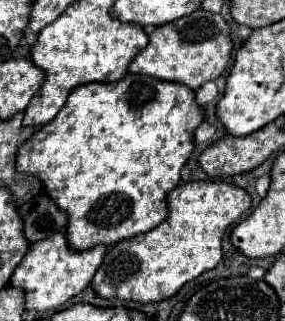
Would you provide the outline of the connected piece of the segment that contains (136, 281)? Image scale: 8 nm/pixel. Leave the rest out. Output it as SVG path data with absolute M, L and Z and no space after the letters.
M198 180L176 186L166 196L168 216L154 230L126 238L110 246L104 262L92 278L92 288L100 298L134 300L142 304L172 298L186 282L212 270L222 258L222 236L226 228L242 218L252 198L246 190L226 182Z

